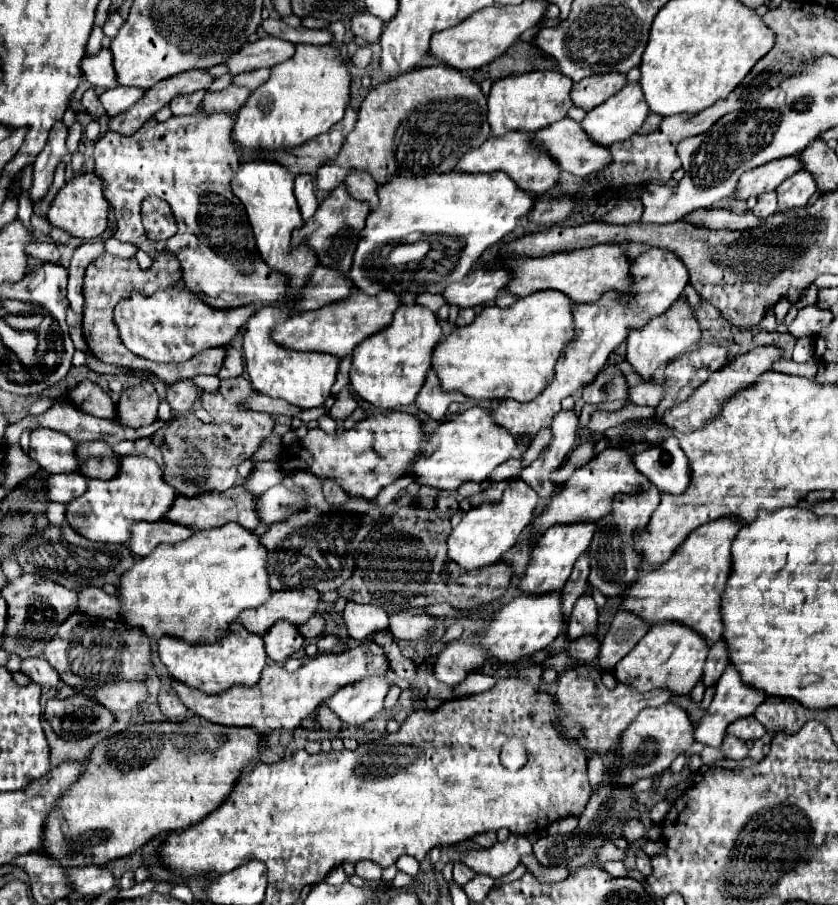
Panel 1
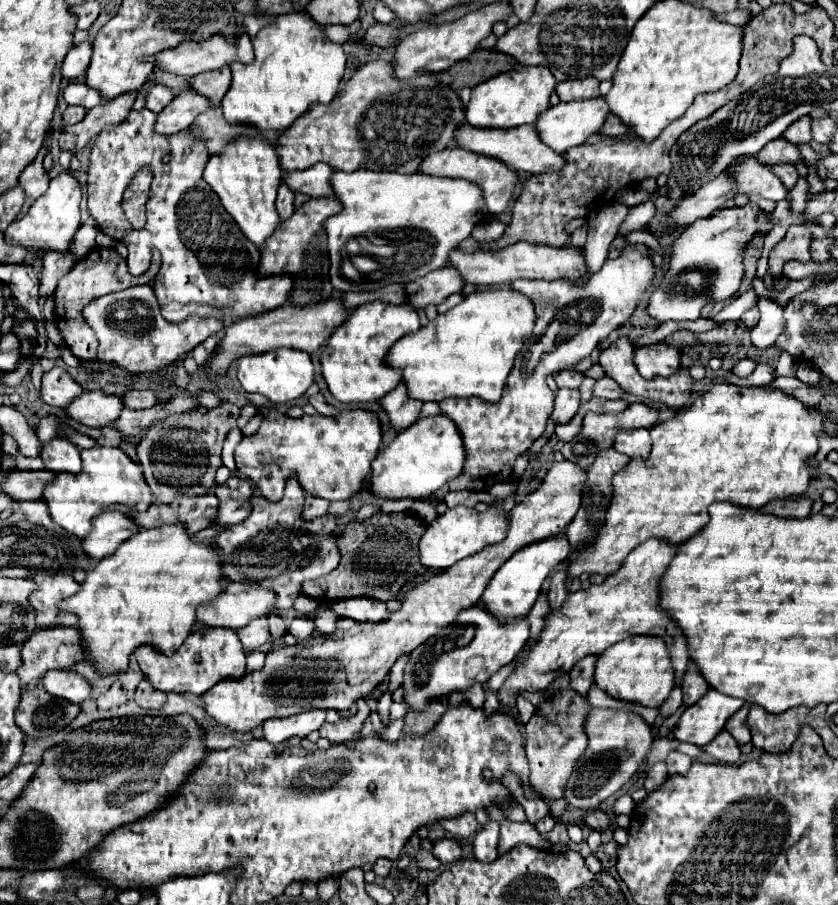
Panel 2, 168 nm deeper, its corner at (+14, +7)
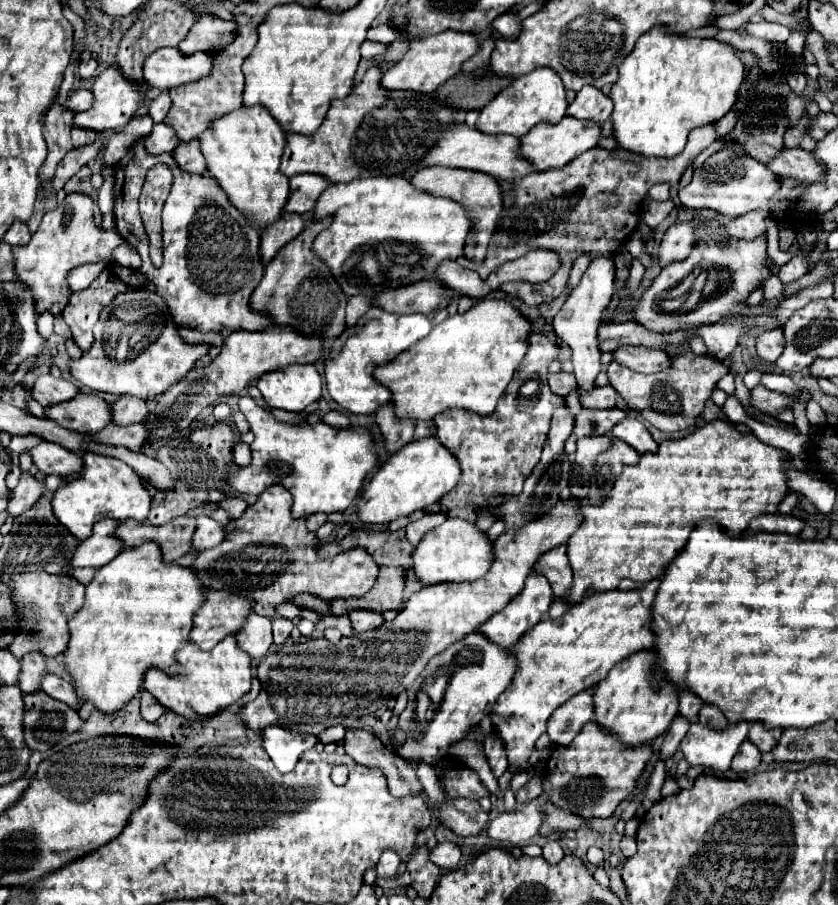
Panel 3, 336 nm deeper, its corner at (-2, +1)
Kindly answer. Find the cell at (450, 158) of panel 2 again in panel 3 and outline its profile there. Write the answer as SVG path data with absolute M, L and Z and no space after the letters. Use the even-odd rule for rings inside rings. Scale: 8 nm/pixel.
M432 166L432 168L424 168L412 174L410 184L416 186L418 190L432 194L432 196L440 196L440 198L450 198L462 206L466 206L468 216L474 220L474 232L470 232L468 242L464 244L464 258L482 264L486 258L486 248L488 242L494 234L496 222L500 220L502 214L502 192L500 186L494 178L488 178L486 174L476 174L470 170L452 170L452 168L442 168L442 166Z

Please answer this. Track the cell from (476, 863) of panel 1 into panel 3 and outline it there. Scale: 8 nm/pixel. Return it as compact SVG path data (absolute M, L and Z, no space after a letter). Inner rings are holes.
M440 840L436 848L430 850L430 860L442 870L454 870L460 862L460 856L462 856L460 848L450 840Z

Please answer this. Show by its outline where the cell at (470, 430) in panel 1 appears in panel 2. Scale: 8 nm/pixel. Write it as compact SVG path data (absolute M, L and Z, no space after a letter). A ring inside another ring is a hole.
M446 414L426 416L402 430L372 462L370 488L384 498L428 498L464 472L466 448L456 422Z

